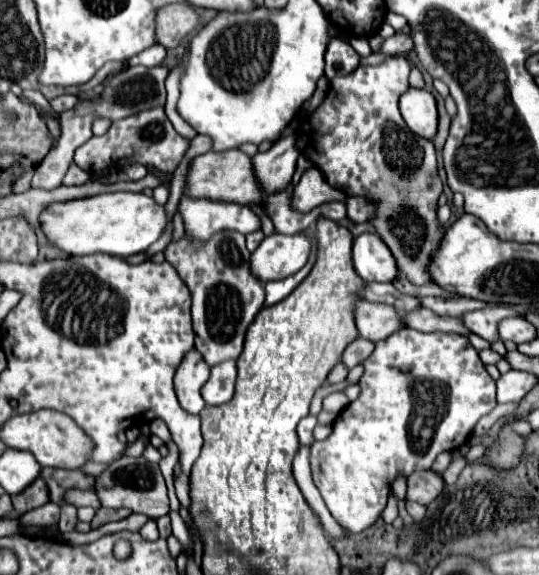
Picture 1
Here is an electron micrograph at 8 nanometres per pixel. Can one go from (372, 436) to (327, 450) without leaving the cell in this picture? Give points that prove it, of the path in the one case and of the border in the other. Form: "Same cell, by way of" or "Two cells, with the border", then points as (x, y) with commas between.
Same cell, by way of (360, 444)

